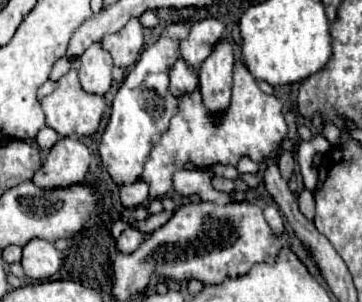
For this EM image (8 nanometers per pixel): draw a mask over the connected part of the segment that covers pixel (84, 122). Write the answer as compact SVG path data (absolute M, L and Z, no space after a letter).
M72 66L72 70L62 76L58 80L58 86L52 94L48 94L46 98L42 98L42 110L46 114L46 126L54 128L58 132L60 138L64 136L92 136L98 126L100 126L100 118L104 112L106 104L104 104L104 96L96 96L96 94L86 94L78 82L78 68Z

